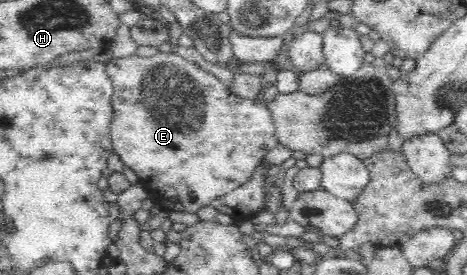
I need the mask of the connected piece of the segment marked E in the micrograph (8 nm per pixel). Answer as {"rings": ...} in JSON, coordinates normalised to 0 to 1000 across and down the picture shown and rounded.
{"rings":[[[377,182],[370,189],[338,189],[330,204],[296,204],[283,196],[268,211],[240,211],[225,233],[229,265],[242,313],[242,345],[238,382],[242,422],[233,444],[233,484],[242,524],[242,553],[248,556],[257,582],[268,596],[270,618],[283,618],[298,644],[300,669],[319,698],[323,731],[351,767],[364,771],[407,771],[415,778],[433,764],[437,749],[452,742],[456,727],[471,720],[490,691],[505,684],[514,665],[522,665],[542,629],[546,604],[559,575],[565,575],[582,538],[587,538],[600,505],[591,484],[587,425],[576,400],[570,360],[546,360],[514,353],[490,327],[490,313],[473,302],[458,273],[415,225],[403,222],[385,204]]]}

